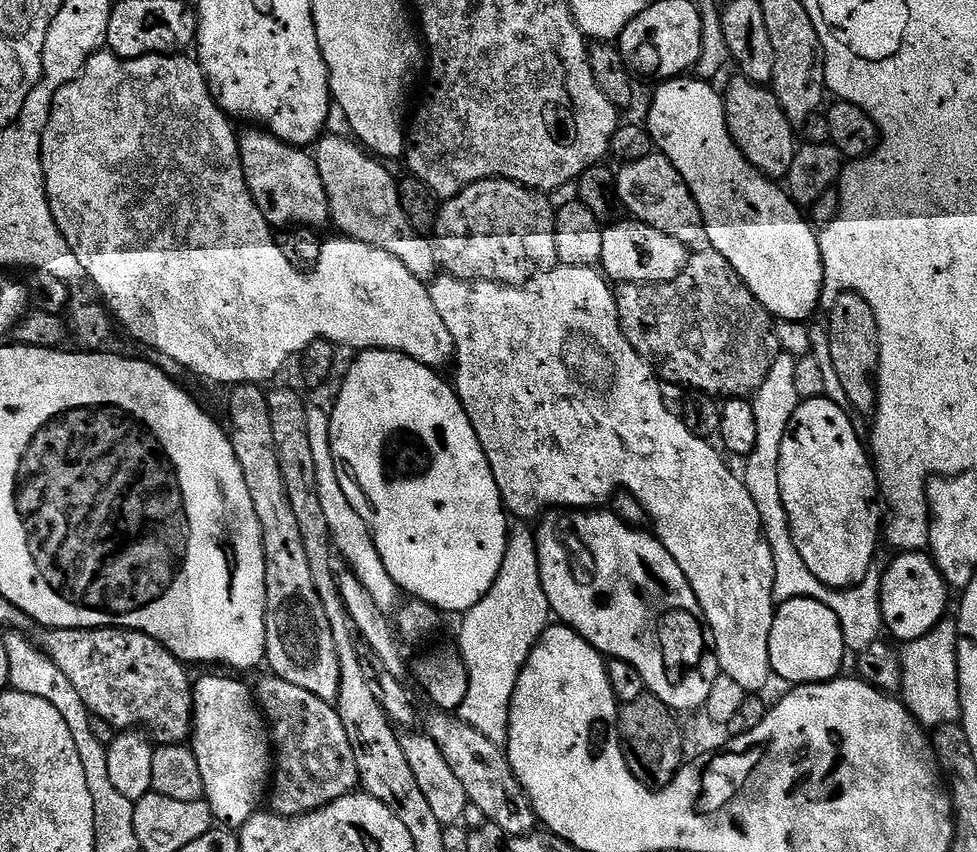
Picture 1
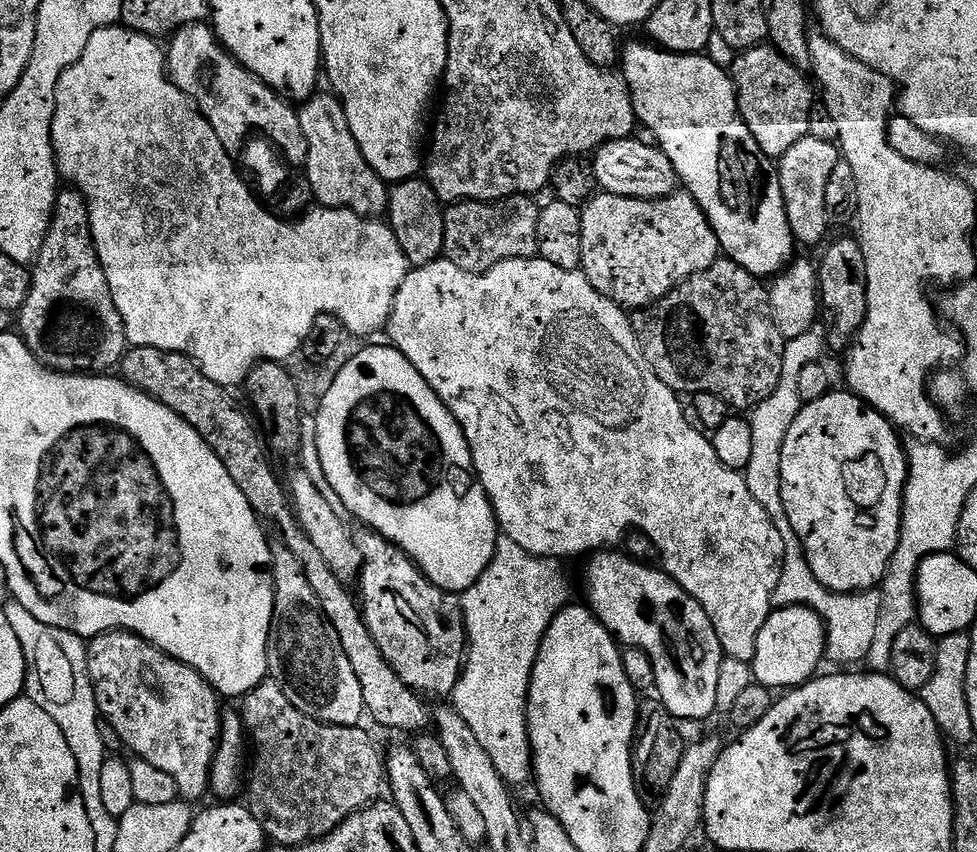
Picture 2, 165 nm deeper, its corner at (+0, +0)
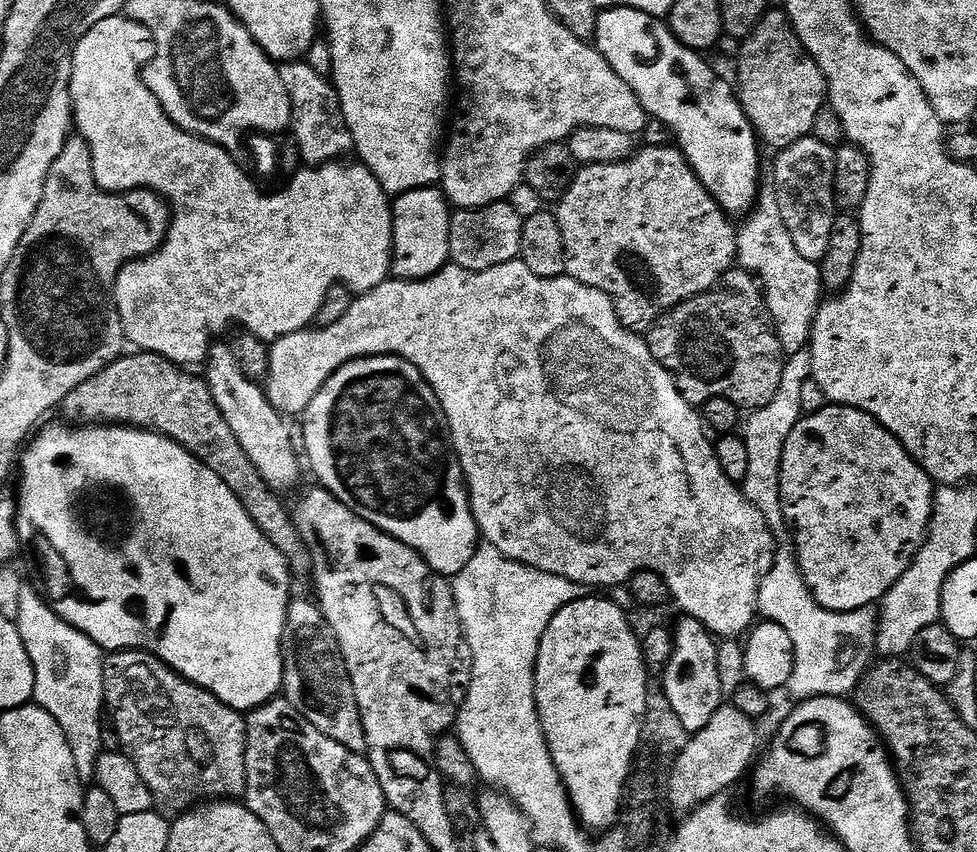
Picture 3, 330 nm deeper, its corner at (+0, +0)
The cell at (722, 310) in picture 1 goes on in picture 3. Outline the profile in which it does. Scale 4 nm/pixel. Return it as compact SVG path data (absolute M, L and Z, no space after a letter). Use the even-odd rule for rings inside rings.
M739 266L732 267L712 291L659 316L646 339L650 354L676 379L682 398L694 406L725 396L742 410L755 410L778 394L786 354L764 301L763 287Z

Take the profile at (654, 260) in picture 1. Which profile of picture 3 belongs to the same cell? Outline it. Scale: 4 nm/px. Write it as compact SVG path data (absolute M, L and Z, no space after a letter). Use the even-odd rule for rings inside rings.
M675 146L641 147L633 151L627 160L620 160L616 164L585 164L577 171L572 185L564 191L554 211L558 218L558 226L562 226L562 246L566 250L566 273L573 276L578 282L590 286L594 290L602 290L611 298L616 316L626 327L637 334L647 333L652 324L662 314L666 314L674 306L686 302L703 292L710 292L719 285L725 274L737 263L736 234L737 225L731 224L729 213L720 207L720 203L712 197L702 186L702 182L694 174L690 162L684 153Z

